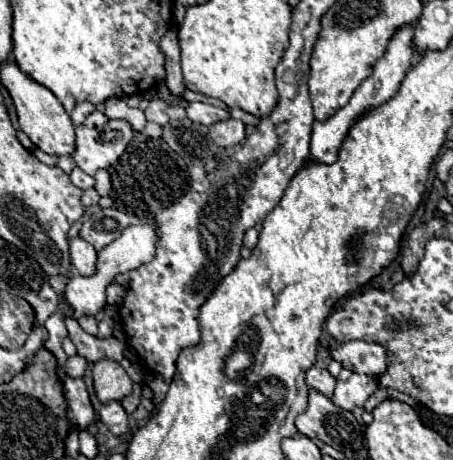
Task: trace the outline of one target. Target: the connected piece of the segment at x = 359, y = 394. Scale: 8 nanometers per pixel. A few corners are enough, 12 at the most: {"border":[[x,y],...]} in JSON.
{"border":[[371,376],[337,380],[331,402],[343,410],[361,408],[377,390]]}

